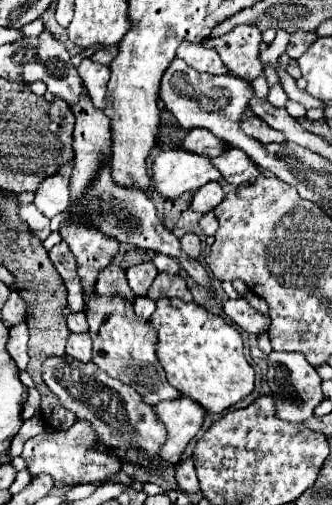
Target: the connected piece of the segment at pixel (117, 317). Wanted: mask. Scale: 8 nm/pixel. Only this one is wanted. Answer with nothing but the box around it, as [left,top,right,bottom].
[85,295,179,405]

